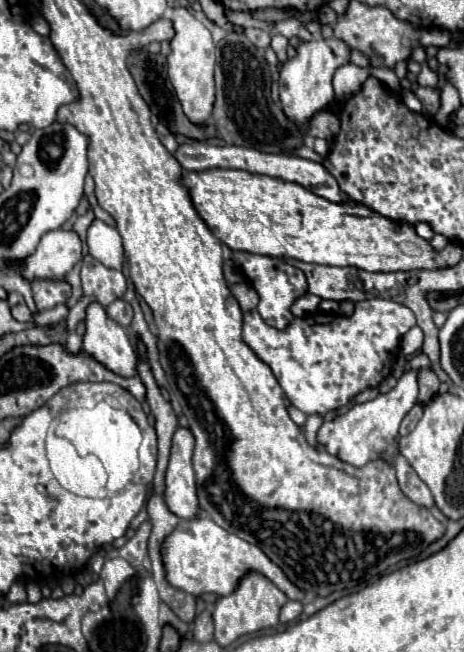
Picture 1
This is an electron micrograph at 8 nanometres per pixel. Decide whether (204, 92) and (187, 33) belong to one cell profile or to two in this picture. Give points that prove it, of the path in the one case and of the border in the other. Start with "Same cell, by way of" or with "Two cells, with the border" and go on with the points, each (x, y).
Same cell, by way of (199, 49)

